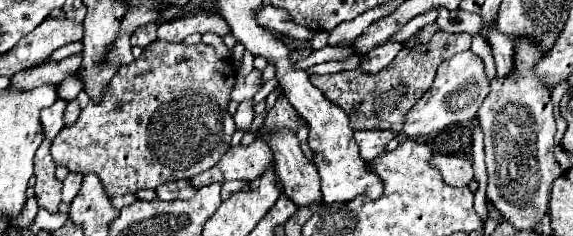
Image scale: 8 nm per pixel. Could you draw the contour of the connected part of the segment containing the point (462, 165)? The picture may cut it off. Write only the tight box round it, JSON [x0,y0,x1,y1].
[432,155,474,187]

